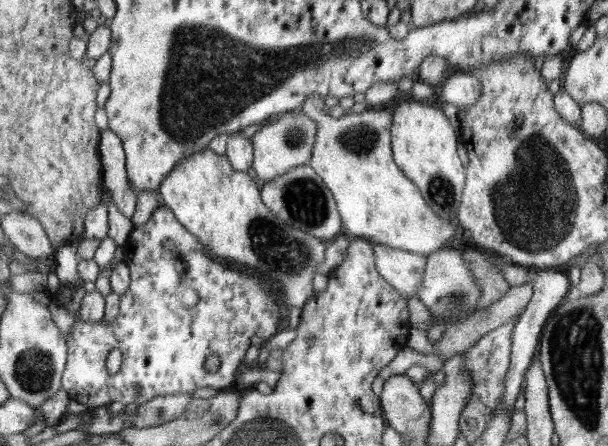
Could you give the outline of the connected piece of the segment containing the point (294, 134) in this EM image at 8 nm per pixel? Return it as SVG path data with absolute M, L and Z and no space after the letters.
M284 112L282 116L262 124L258 132L250 138L252 142L252 170L256 172L258 180L272 182L274 178L286 174L292 168L298 166L308 166L312 158L312 146L316 140L316 124L308 120L302 112Z

